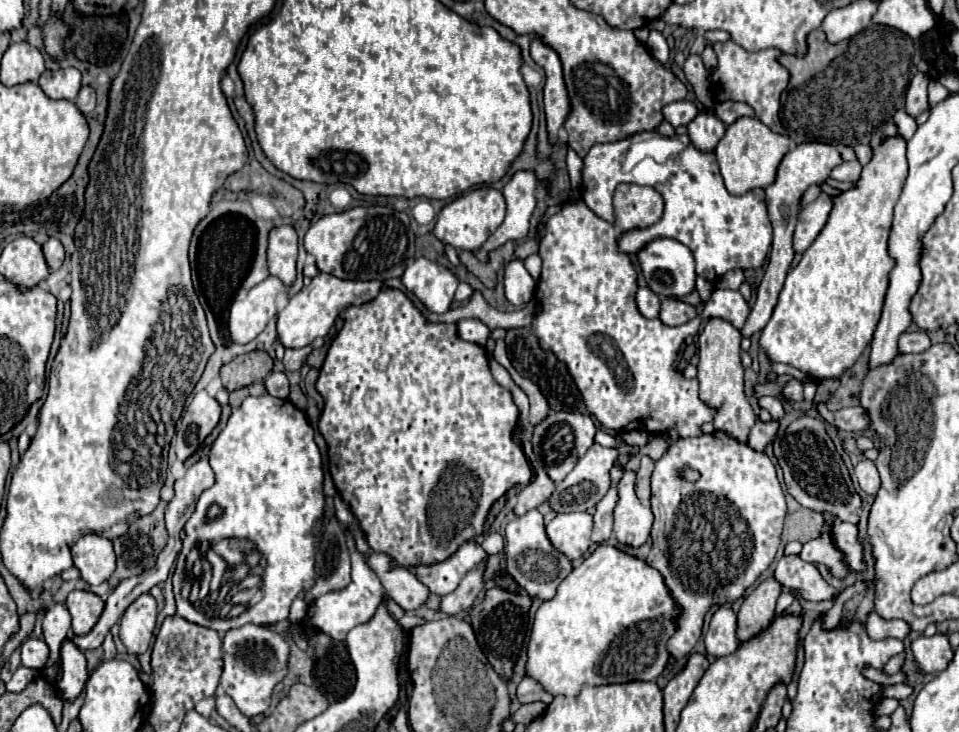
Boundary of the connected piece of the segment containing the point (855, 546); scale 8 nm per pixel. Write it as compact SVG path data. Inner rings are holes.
M836 522L830 526L830 534L832 534L834 546L844 556L844 564L852 570L864 570L862 546L858 542L858 528L848 522Z

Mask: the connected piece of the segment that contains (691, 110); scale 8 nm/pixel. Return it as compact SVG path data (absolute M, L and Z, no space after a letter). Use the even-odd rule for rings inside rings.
M680 100L680 102L672 102L664 108L664 118L674 126L688 126L694 118L698 116L698 108L694 102L688 100Z

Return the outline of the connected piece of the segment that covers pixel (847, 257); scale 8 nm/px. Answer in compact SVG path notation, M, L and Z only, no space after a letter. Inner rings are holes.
M894 136L872 148L874 158L864 166L858 186L836 196L824 230L784 280L772 318L760 332L758 340L758 346L766 352L770 364L782 362L818 380L840 378L872 340L872 330L880 320L880 306L884 304L884 290L888 288L888 270L892 270L892 258L888 258L886 250L888 234L892 228L892 210L908 174L906 142L902 138Z

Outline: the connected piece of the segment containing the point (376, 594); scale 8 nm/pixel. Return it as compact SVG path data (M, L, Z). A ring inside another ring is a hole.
M346 530L346 538L348 538L350 558L352 558L352 582L350 582L346 588L342 588L342 590L328 592L328 594L320 596L320 598L308 608L308 622L310 622L312 626L316 626L318 630L322 630L324 634L328 634L330 638L334 638L334 640L344 640L346 634L348 634L354 626L368 622L368 620L374 616L374 612L378 610L378 606L384 604L384 602L386 602L386 608L388 608L388 612L390 612L390 616L392 616L394 620L398 620L398 618L404 616L402 608L386 594L386 590L384 590L382 582L378 580L378 576L376 576L372 570L368 570L364 558L362 558L360 552L354 548L354 538L352 538L350 530Z

